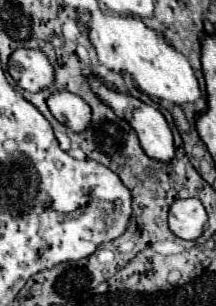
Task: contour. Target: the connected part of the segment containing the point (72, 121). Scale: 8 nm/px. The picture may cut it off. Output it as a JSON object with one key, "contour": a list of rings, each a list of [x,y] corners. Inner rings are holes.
{"contour":[[[56,92],[48,98],[48,108],[54,114],[54,118],[68,126],[74,132],[88,130],[88,122],[92,122],[92,110],[90,106],[72,92]]]}

